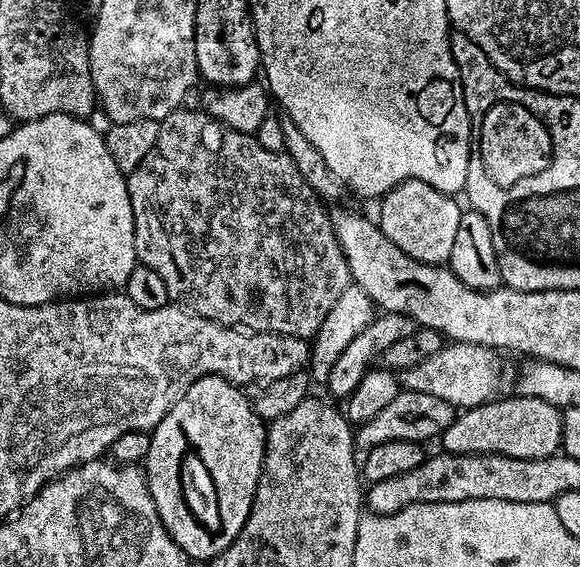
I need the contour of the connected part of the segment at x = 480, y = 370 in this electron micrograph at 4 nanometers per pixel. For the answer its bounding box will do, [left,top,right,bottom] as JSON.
[400,342,502,408]

